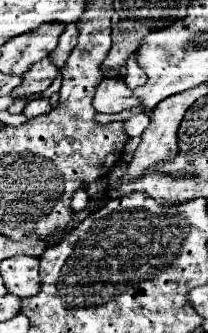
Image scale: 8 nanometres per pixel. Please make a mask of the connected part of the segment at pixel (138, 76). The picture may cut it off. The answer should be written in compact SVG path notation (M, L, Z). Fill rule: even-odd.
M132 56L132 58L128 60L128 64L126 64L126 86L130 86L130 90L134 90L134 88L142 86L144 82L146 82L146 74L144 74L144 70L136 64L136 58Z

